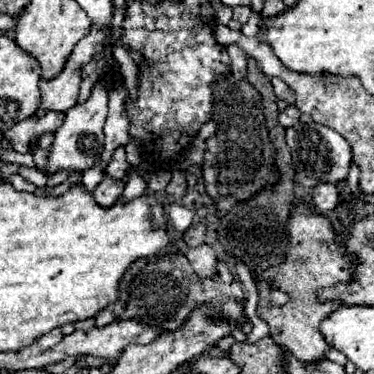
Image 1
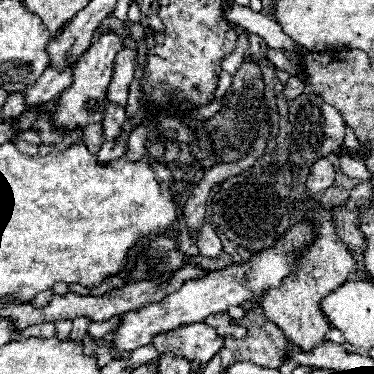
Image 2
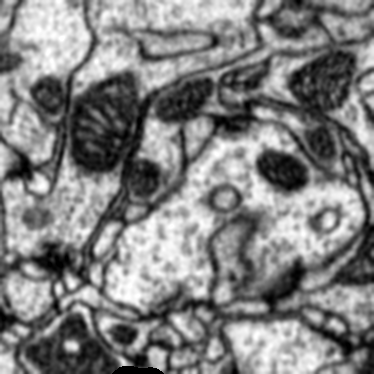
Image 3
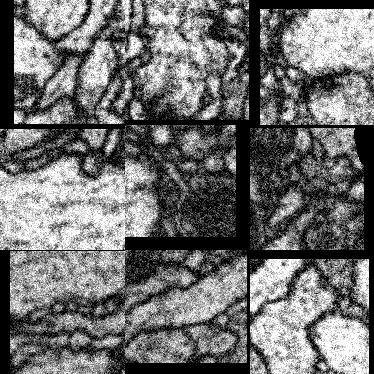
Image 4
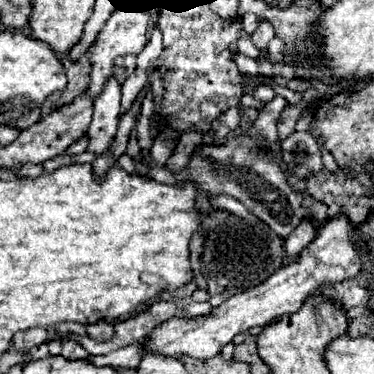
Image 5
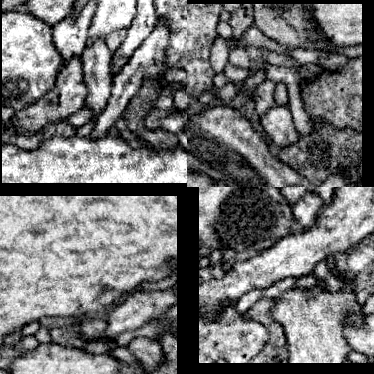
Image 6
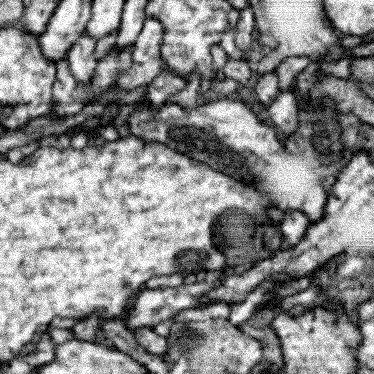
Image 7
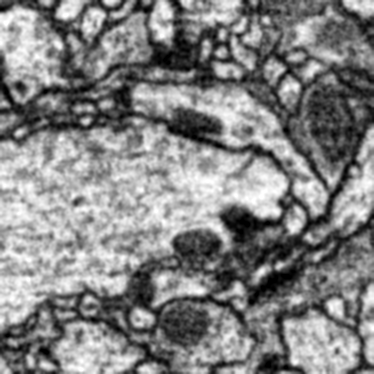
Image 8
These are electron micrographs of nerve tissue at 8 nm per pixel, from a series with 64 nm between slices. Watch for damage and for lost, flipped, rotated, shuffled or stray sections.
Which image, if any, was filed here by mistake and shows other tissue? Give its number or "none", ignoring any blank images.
3

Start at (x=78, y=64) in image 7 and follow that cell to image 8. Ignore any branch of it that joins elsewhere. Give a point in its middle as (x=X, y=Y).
(x=93, y=21)

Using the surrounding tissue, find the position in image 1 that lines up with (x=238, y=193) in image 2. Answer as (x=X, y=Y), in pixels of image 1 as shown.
(x=240, y=220)

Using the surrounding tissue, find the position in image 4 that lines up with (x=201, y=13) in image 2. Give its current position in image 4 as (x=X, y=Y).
(x=186, y=26)

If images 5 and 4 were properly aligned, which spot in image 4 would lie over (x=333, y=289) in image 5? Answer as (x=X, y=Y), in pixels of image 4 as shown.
(x=325, y=272)

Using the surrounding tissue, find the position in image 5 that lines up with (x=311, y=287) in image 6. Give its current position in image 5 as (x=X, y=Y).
(x=301, y=324)

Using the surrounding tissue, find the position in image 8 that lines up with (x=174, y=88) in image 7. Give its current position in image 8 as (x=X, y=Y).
(x=181, y=73)

